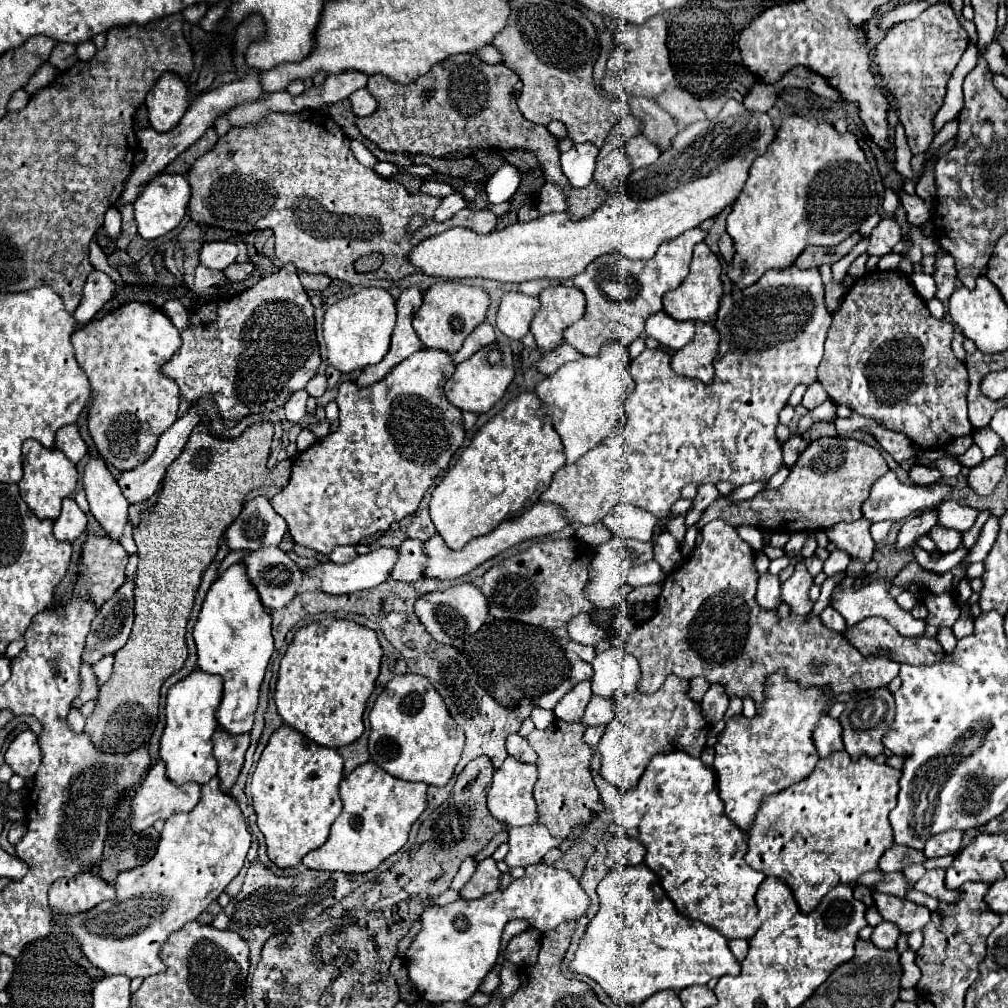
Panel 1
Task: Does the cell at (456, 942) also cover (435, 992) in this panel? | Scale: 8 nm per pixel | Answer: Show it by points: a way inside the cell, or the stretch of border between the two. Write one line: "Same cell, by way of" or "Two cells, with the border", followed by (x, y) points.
Same cell, by way of (440, 987)

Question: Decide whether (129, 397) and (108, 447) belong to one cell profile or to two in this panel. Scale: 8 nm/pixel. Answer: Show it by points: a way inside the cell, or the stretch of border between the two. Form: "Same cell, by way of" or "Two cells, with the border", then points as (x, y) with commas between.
Same cell, by way of (99, 437)

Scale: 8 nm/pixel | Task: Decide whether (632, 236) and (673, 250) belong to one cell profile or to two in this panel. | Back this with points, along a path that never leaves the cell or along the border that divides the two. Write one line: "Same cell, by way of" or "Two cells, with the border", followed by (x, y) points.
Two cells, with the border (599, 258), (608, 254), (621, 254), (630, 260), (652, 259), (657, 249), (663, 243), (672, 241), (684, 232), (699, 227)

